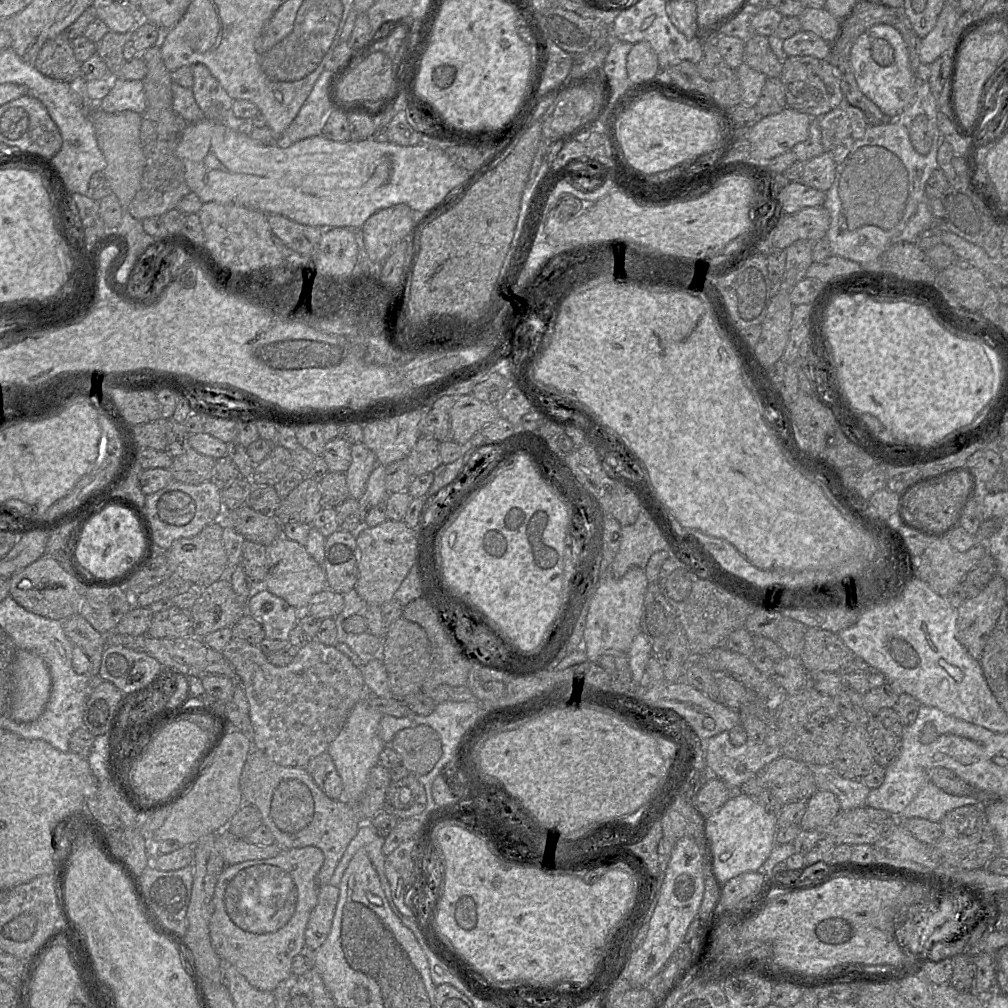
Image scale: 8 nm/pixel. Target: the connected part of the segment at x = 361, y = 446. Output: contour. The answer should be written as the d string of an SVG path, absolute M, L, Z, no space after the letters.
M363 442L351 446L351 464L345 472L349 497L359 500L366 489L370 474L377 465L375 453Z

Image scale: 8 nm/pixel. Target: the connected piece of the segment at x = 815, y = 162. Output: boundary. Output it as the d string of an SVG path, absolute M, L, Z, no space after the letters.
M825 151L805 162L800 179L795 181L801 181L808 186L826 192L833 184L835 169L836 162L832 157L832 152Z

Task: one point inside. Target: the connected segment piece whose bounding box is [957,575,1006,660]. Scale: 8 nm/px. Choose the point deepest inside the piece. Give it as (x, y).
(977, 616)

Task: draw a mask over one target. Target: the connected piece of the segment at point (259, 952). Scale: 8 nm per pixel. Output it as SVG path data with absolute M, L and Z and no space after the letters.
M308 846L303 848L294 848L290 850L281 850L281 852L269 859L251 860L235 865L226 865L218 878L213 895L213 913L210 918L210 938L212 946L219 957L232 964L246 978L246 980L255 988L273 992L280 982L288 978L291 974L293 958L302 950L305 944L305 930L310 915L318 901L319 886L317 883L317 874L324 863L324 854L321 849Z

